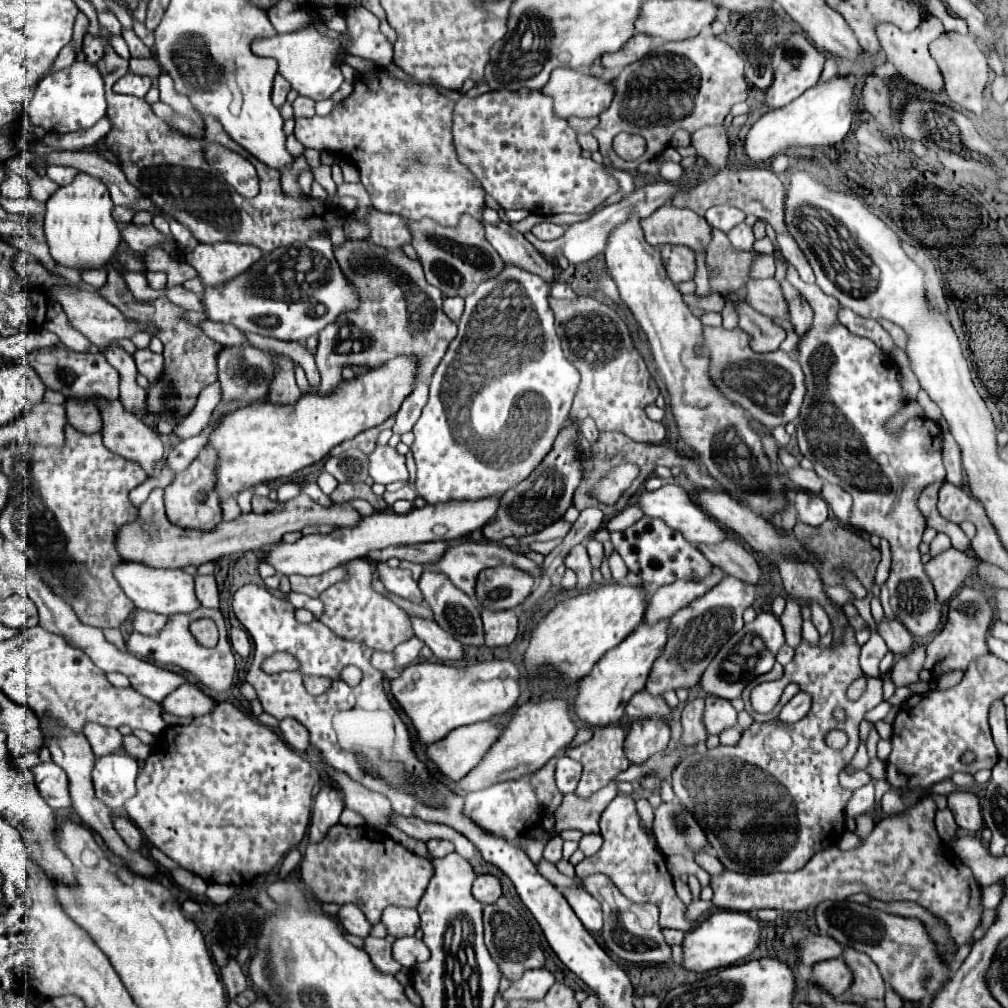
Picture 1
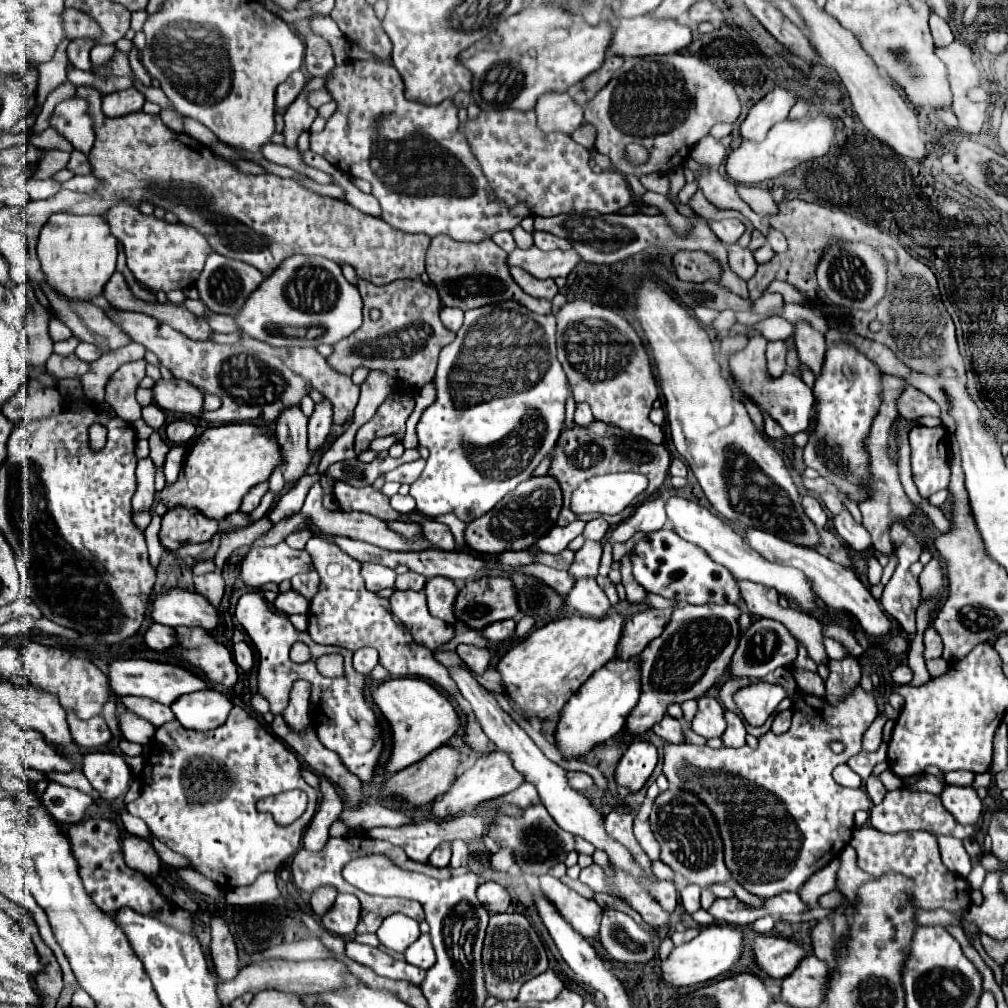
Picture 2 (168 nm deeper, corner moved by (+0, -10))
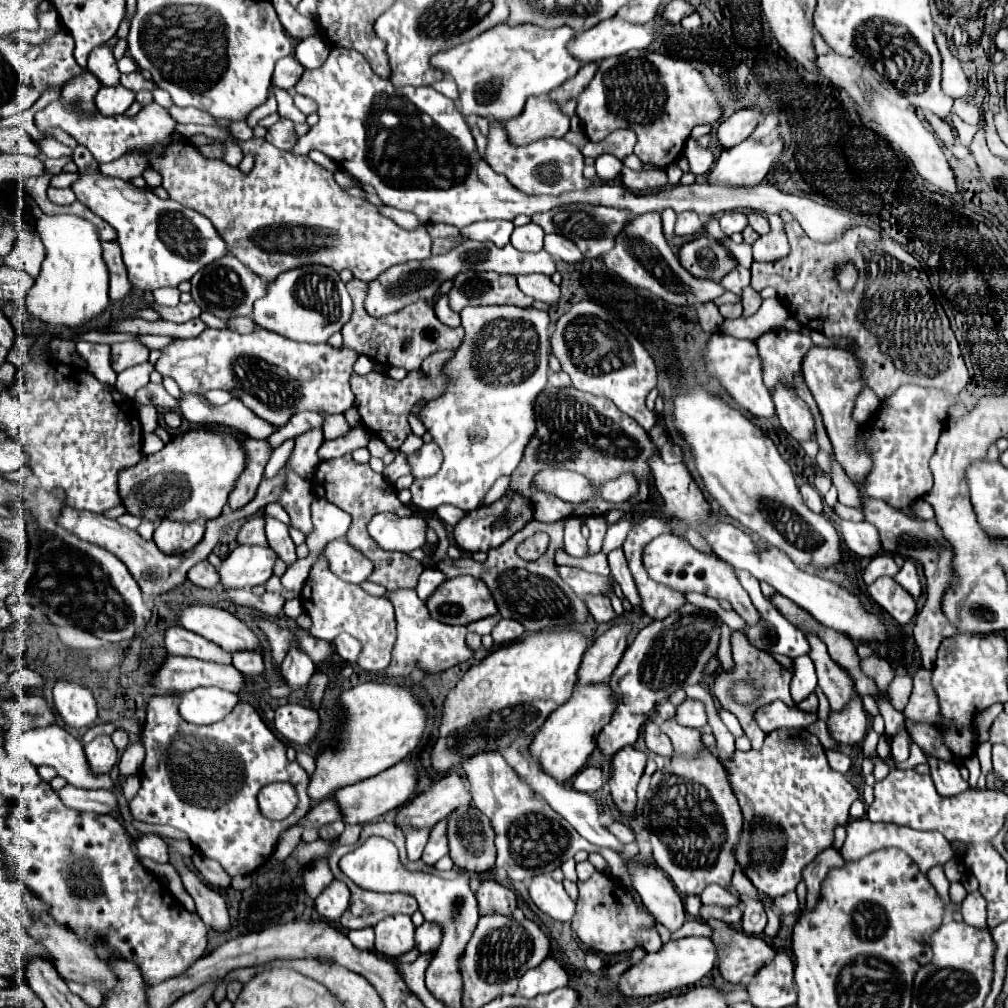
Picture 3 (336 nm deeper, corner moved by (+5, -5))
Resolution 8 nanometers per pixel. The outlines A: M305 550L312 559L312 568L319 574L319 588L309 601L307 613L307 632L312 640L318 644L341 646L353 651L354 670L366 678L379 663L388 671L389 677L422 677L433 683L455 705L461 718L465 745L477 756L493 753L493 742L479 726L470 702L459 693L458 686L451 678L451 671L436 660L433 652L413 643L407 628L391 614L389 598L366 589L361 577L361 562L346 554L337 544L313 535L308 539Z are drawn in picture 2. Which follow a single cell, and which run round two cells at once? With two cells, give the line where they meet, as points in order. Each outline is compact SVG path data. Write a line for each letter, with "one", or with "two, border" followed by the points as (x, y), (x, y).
A: two, border (353, 651), (363, 645), (370, 645), (377, 652), (378, 662)

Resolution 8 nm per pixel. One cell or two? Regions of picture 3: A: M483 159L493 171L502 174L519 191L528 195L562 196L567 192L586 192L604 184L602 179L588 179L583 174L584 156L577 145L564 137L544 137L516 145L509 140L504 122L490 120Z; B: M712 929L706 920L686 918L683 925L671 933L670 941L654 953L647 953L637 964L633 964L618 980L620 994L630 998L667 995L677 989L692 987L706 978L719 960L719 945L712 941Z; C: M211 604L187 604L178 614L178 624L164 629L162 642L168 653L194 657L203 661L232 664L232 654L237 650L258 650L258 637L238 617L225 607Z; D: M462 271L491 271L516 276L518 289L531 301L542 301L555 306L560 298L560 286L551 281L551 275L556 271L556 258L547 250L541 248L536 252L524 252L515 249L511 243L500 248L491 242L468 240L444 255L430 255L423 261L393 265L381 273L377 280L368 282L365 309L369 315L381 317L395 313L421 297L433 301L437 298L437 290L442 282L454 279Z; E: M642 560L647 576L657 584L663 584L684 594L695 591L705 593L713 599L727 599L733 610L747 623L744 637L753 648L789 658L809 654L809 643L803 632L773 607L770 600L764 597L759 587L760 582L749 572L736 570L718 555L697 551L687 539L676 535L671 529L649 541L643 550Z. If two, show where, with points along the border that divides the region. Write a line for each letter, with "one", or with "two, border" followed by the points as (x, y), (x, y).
A: one
B: two, border (710, 938), (708, 936), (687, 935), (670, 940)
C: two, border (178, 624), (200, 634), (224, 650), (232, 653)
D: two, border (516, 276), (519, 273), (535, 272), (550, 276)
E: two, border (736, 570), (736, 577), (748, 594), (758, 616), (753, 624), (747, 626)

